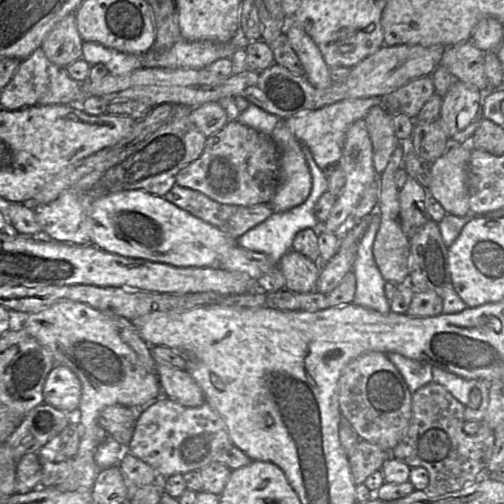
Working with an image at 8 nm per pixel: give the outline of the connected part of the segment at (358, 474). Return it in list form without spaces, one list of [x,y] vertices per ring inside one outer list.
[[[360,439],[352,454],[348,456],[354,483],[362,484],[372,473],[381,471],[383,464],[391,456],[391,451]]]

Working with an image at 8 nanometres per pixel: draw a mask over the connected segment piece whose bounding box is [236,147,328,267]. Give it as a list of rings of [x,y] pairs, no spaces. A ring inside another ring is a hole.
[[[304,147],[304,155],[312,178],[312,188],[308,199],[303,204],[288,211],[273,213],[265,221],[240,236],[236,241],[240,247],[246,250],[266,254],[276,264],[276,267],[278,267],[282,256],[292,249],[293,240],[298,232],[309,228],[319,229],[320,227],[319,221],[314,214],[314,208],[319,198],[328,191],[328,179],[323,170],[317,166],[311,152],[306,147]]]

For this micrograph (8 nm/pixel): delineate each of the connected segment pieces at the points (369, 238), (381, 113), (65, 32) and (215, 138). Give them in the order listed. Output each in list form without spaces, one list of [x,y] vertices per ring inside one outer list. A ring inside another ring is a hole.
[[[377,209],[369,217],[368,227],[360,239],[353,264],[356,290],[353,303],[380,313],[390,312],[390,301],[384,293],[383,279],[373,256],[373,243],[380,225]]]
[[[382,105],[372,107],[365,121],[372,141],[373,167],[380,175],[400,141],[394,132],[392,115]]]
[[[71,13],[54,26],[41,47],[52,63],[67,67],[82,58],[83,42],[77,29],[76,15]]]
[[[234,120],[228,121],[222,129],[207,137],[201,155],[178,172],[175,183],[201,192],[221,204],[250,207],[269,204],[277,191],[279,178],[279,150],[273,138]]]

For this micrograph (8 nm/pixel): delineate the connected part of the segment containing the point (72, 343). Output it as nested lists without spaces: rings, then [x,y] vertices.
[[[70,300],[25,316],[24,329],[53,355],[56,364],[69,367],[81,383],[81,400],[74,417],[81,435],[72,472],[57,489],[91,490],[100,469],[94,460],[98,444],[96,423],[102,409],[111,405],[145,407],[162,395],[155,371],[149,371],[120,337],[109,317],[91,306]]]

